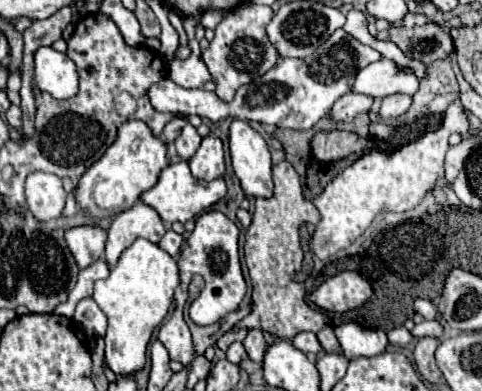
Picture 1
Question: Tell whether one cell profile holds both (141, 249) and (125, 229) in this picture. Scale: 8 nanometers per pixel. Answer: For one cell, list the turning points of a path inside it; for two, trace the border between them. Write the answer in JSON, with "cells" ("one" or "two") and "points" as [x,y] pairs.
{"cells":"two","points":[[111,267],[116,265],[120,254],[128,246],[131,246],[136,238],[147,238],[150,242],[159,244]]}

